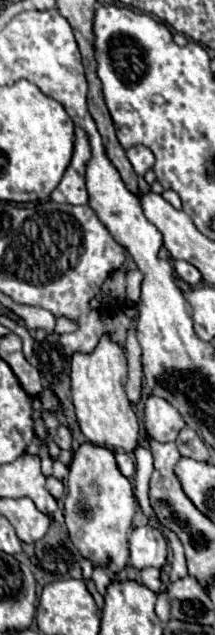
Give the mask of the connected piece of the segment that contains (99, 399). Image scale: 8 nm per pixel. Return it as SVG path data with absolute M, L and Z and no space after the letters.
M104 334L96 348L88 354L76 352L72 356L72 402L76 408L78 424L84 436L96 444L108 444L112 448L124 448L126 452L134 452L138 446L138 420L132 410L132 404L126 396L126 378L128 378L128 362L126 352L118 342L112 342L108 334Z

